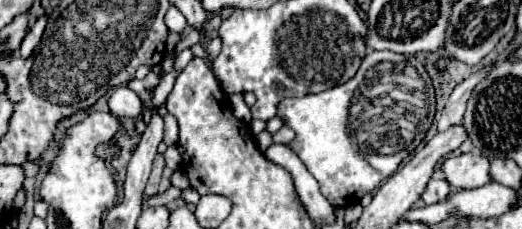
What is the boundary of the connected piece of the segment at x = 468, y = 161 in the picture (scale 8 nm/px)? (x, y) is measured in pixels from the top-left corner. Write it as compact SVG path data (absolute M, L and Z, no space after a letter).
M483 154L449 156L441 168L453 188L479 188L491 180L489 158Z

